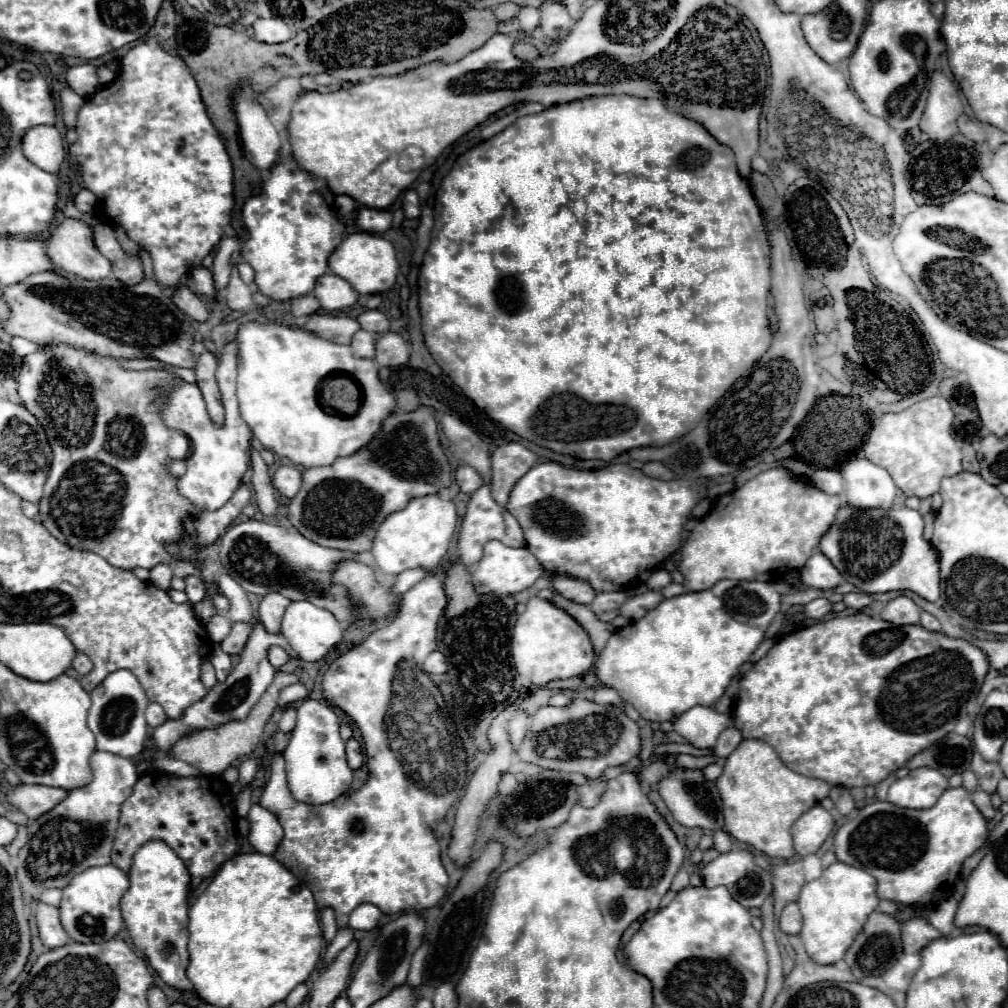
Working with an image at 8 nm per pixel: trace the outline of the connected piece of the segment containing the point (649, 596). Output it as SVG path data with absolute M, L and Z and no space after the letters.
M647 591L647 593L641 593L641 595L629 597L629 599L619 607L619 613L621 613L625 619L635 621L635 619L641 619L647 611L655 609L661 601L663 601L663 595L661 595L661 593L657 593L657 591Z

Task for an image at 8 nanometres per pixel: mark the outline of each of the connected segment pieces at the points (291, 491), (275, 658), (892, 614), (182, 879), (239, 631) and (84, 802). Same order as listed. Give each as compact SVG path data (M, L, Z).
M281 465L275 475L273 475L273 485L275 489L287 497L287 499L293 499L297 493L299 493L299 487L301 487L301 471L293 465Z
M271 647L271 651L269 651L269 663L271 663L275 669L283 667L289 659L291 659L291 657L289 657L289 653L287 653L283 647Z
M899 595L893 601L889 601L881 611L881 617L895 625L915 625L919 623L919 615L921 615L921 609L913 603L913 599L905 595Z
M159 839L143 843L133 855L129 869L129 889L121 897L121 915L133 945L147 957L157 975L179 991L193 991L191 981L185 975L187 953L187 923L189 923L189 891L191 877L183 859Z
M235 623L231 633L221 641L221 649L229 655L239 655L239 651L243 651L245 647L249 631L251 631L251 623Z
M95 751L89 757L89 765L91 765L93 779L87 785L71 789L59 805L55 805L51 811L47 811L45 815L41 815L39 819L35 819L33 823L27 825L29 843L19 853L17 875L19 875L19 883L23 887L23 893L33 899L39 899L39 893L43 889L65 887L77 873L81 873L89 867L111 863L111 849L113 849L113 841L115 841L115 835L119 829L121 805L133 793L133 787L139 781L139 775L137 775L131 759L119 759L117 755L103 753L103 751Z

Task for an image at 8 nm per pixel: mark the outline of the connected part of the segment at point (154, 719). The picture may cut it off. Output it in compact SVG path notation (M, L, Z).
M149 703L147 711L145 711L145 717L147 717L147 723L149 723L151 727L159 727L161 723L167 721L167 715L165 715L163 707L157 705L157 703Z

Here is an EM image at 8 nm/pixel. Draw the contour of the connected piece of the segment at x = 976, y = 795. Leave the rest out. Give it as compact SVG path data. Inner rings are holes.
M977 789L977 791L971 793L971 799L973 799L973 803L979 807L979 811L983 813L985 819L993 819L995 809L993 809L993 805L991 805L991 793Z

